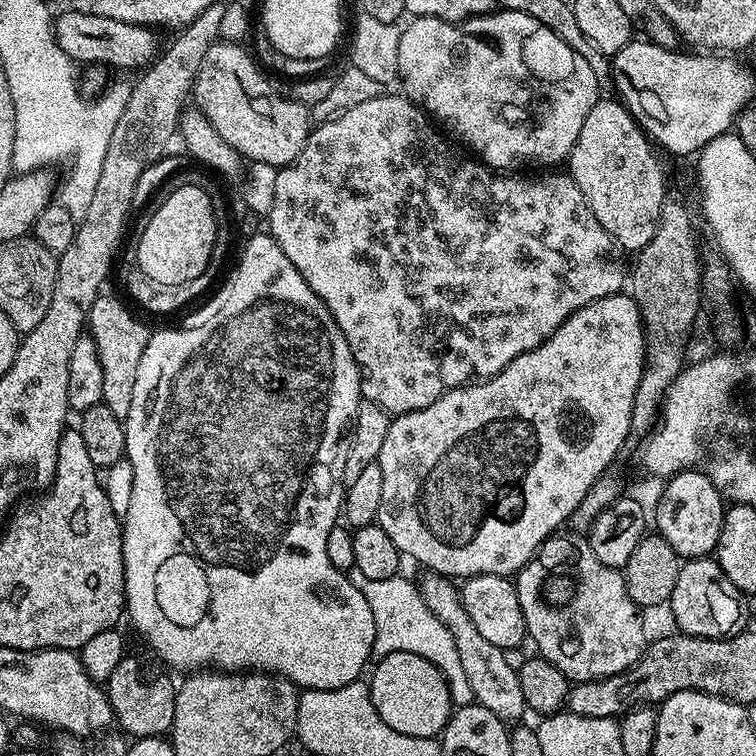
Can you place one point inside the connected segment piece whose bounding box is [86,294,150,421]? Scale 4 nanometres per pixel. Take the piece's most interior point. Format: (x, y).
(119, 336)

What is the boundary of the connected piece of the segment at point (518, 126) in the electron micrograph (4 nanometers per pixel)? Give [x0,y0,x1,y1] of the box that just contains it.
[398,10,602,170]

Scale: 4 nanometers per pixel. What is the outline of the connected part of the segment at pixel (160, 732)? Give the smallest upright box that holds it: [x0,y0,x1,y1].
[106,654,177,737]

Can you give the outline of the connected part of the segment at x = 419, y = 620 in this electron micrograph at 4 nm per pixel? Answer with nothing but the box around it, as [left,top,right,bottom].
[350,568,470,694]

